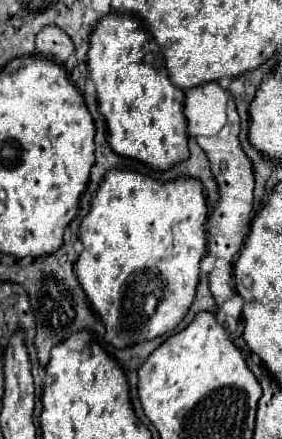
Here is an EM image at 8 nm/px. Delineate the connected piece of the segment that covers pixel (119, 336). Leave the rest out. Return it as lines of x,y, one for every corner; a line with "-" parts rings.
110,169
92,199
90,213
80,225
80,241
84,245
76,275
92,301
94,309
106,325
106,341
122,349
144,339
172,331
194,301
200,279
200,261
206,255
206,225
208,205
204,187
194,177
178,177
160,181
136,171

